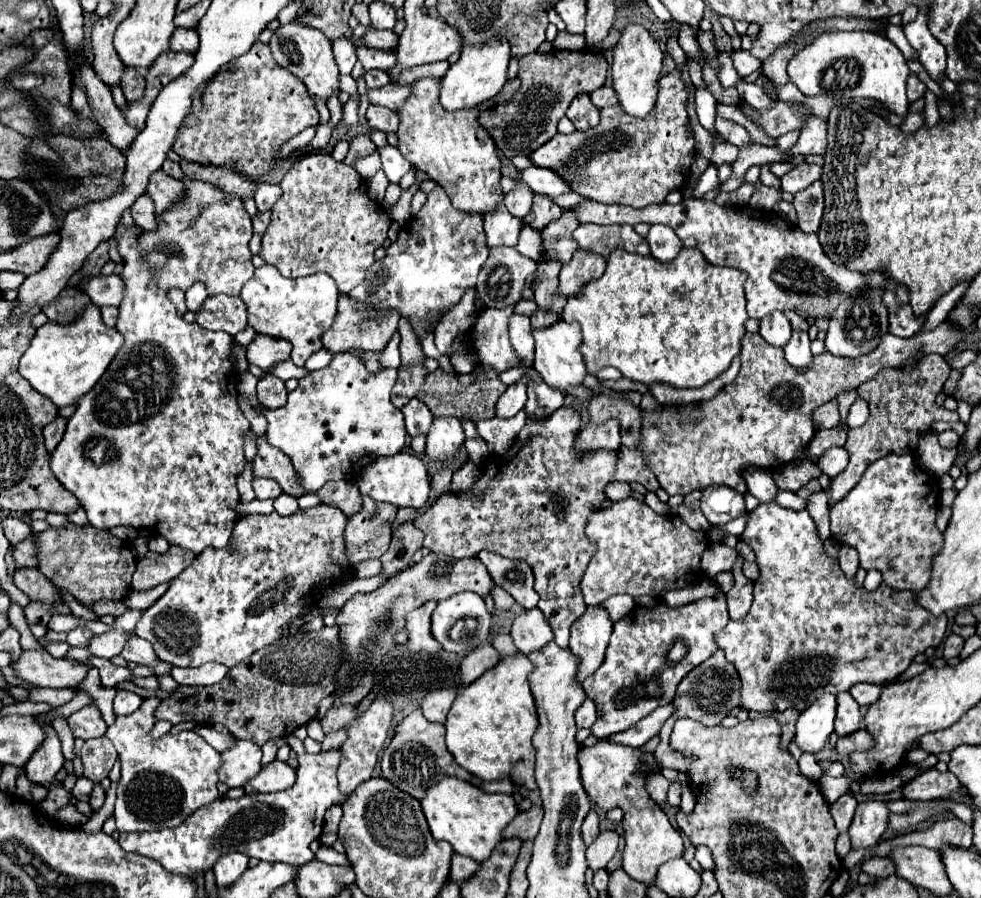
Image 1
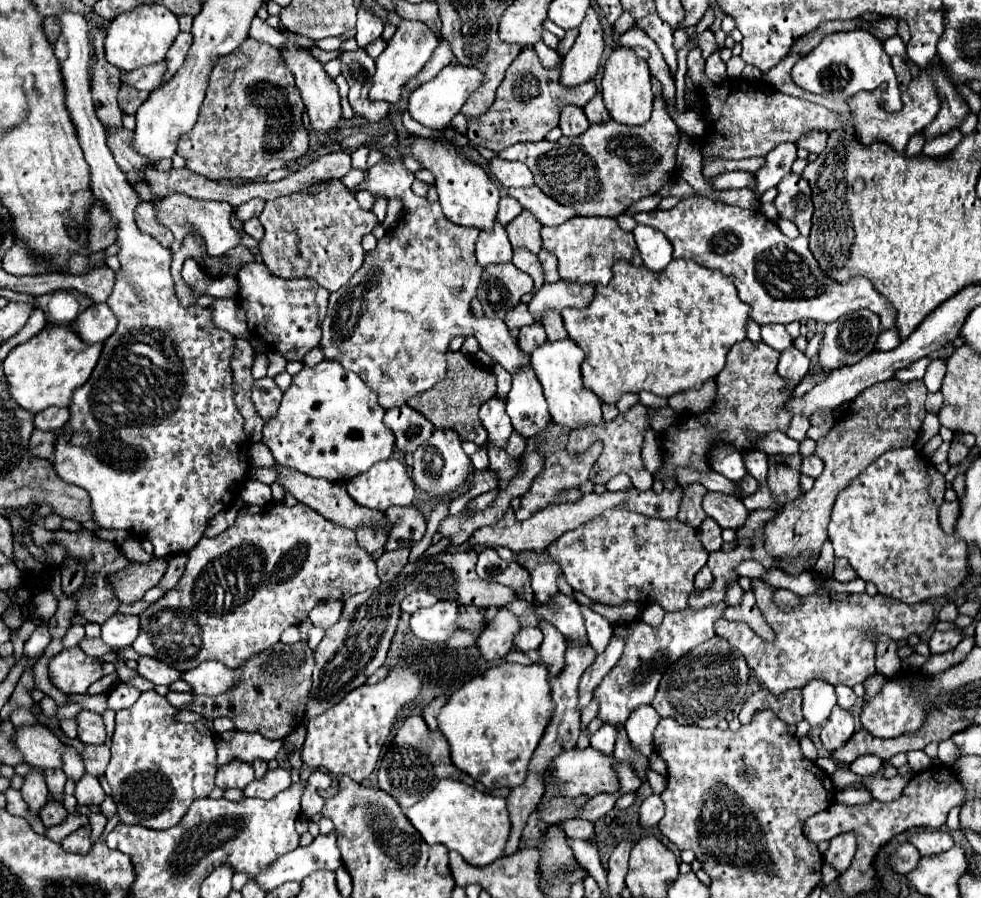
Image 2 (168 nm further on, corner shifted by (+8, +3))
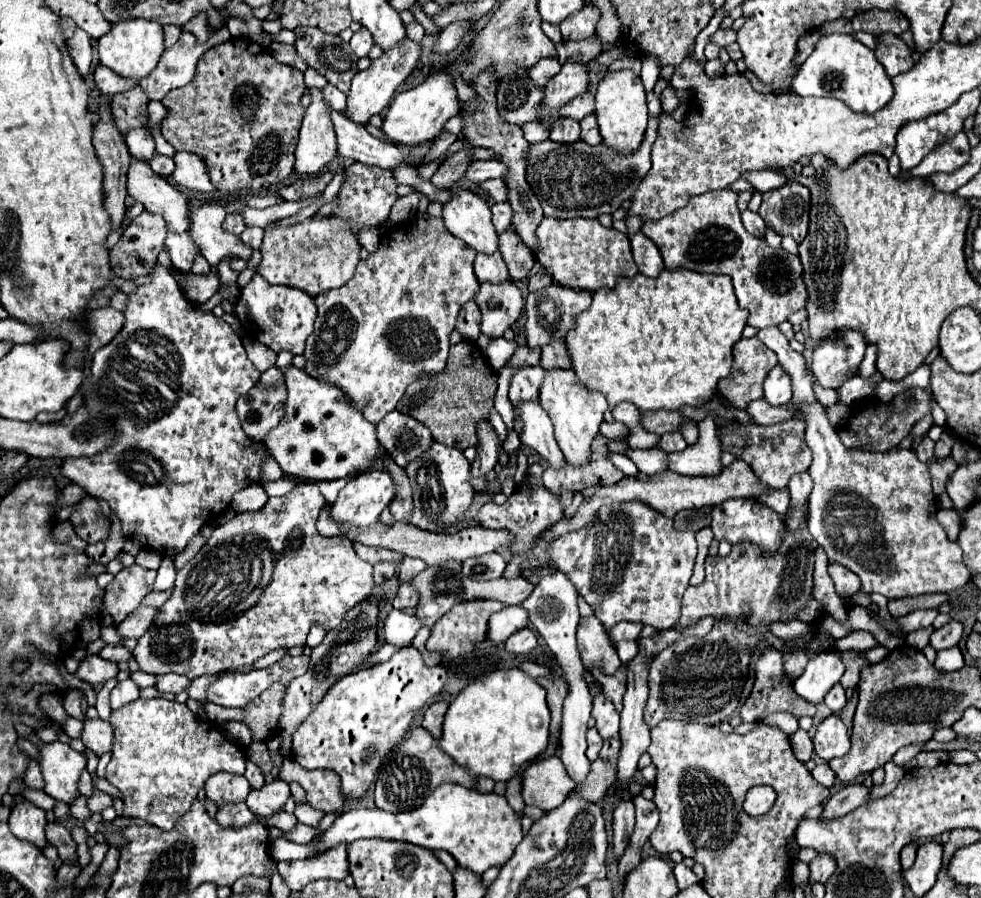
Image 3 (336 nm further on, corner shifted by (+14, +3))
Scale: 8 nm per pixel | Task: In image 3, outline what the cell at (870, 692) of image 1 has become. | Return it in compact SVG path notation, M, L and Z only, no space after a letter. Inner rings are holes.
M835 684L829 692L827 692L827 696L825 696L825 704L833 710L833 712L837 712L837 710L841 710L843 706L845 706L845 688L841 686L841 684Z

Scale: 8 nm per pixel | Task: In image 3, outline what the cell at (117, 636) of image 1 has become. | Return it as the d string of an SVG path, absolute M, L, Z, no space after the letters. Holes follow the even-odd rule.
M139 606L137 610L133 610L121 624L117 624L117 630L125 636L125 638L141 638L151 624L155 622L159 614L159 608L151 608L151 606Z

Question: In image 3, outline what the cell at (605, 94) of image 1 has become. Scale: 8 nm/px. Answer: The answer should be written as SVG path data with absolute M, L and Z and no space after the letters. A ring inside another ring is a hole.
M593 114L587 116L585 120L581 120L581 140L587 142L589 146L601 144L601 134L597 132L597 120Z

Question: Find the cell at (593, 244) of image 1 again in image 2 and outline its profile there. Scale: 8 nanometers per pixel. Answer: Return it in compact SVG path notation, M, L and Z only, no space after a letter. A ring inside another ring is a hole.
M575 216L567 224L561 224L559 228L545 226L541 238L543 248L553 252L559 260L559 276L571 282L591 282L605 286L611 280L611 264L615 260L627 260L633 266L643 266L633 234L621 230L615 218Z

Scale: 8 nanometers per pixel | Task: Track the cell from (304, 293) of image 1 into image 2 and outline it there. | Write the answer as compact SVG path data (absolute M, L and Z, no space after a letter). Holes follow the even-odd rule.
M263 262L245 264L239 274L239 304L245 308L249 330L261 336L269 346L281 352L287 360L303 360L321 340L321 324L327 314L329 292L311 278L283 280L271 276Z

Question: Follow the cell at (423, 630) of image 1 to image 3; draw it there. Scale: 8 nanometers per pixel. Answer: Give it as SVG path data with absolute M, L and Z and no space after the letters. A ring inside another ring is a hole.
M403 584L403 586L399 586L397 596L393 598L393 608L397 608L397 610L411 610L411 608L417 606L417 602L419 602L419 592L413 586Z

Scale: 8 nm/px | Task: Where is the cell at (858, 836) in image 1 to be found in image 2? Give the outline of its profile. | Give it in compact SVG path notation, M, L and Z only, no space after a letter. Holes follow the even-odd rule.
M845 832L845 834L839 834L831 840L829 850L823 854L823 858L827 864L835 866L839 872L845 872L851 866L851 860L855 856L855 848L857 848L857 834Z

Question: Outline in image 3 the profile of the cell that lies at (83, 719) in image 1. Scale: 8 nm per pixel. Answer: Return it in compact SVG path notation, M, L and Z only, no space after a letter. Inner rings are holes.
M85 720L83 724L83 744L87 750L103 756L113 750L113 728L105 720Z

